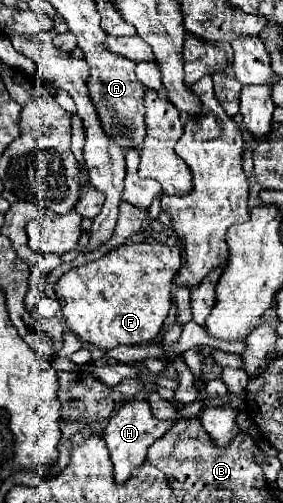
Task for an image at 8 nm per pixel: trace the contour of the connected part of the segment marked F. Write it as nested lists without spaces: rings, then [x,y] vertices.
[[[125,243],[101,259],[87,263],[85,267],[67,271],[55,285],[55,293],[63,303],[65,325],[81,339],[99,349],[111,349],[117,345],[147,345],[155,339],[163,327],[171,309],[171,285],[181,267],[179,247],[161,243]]]

